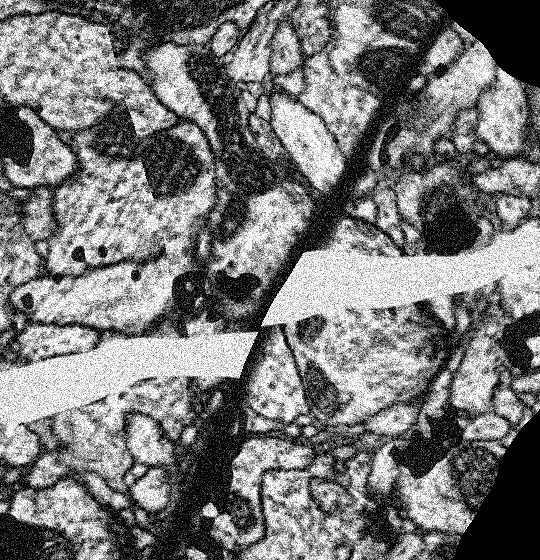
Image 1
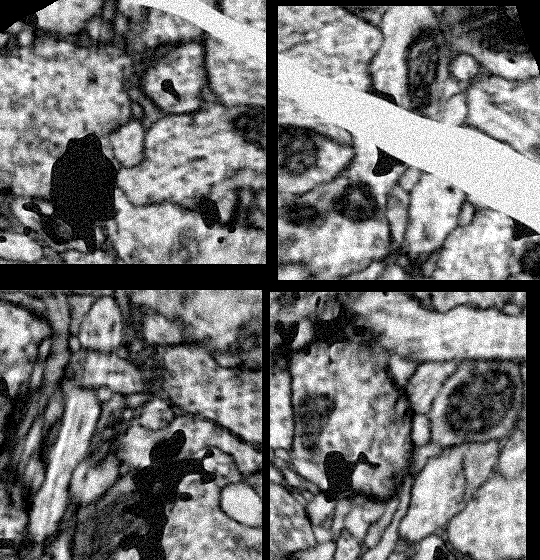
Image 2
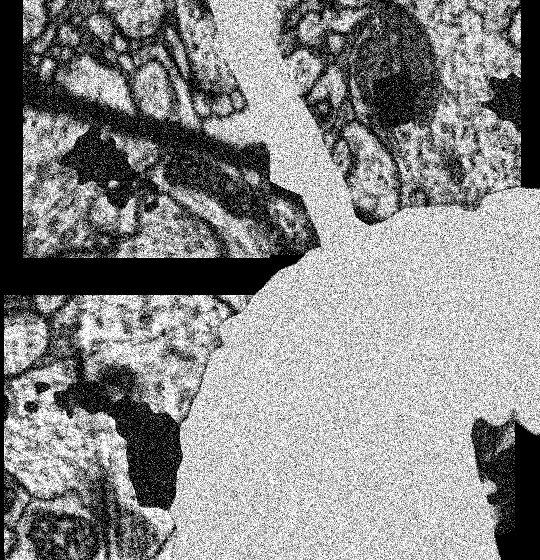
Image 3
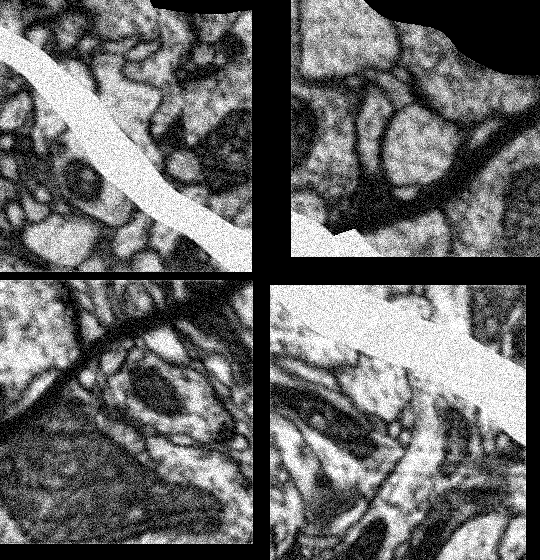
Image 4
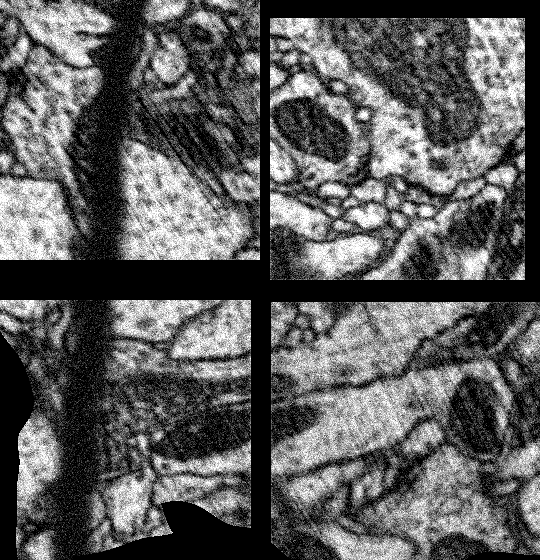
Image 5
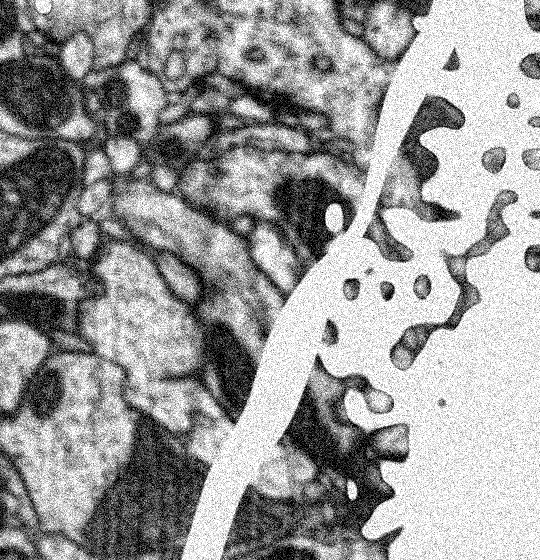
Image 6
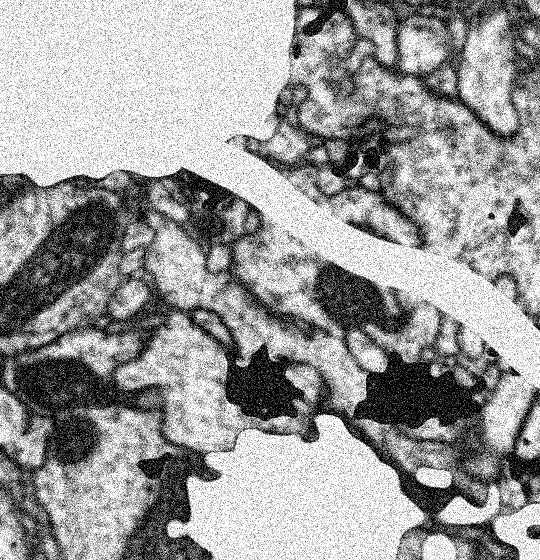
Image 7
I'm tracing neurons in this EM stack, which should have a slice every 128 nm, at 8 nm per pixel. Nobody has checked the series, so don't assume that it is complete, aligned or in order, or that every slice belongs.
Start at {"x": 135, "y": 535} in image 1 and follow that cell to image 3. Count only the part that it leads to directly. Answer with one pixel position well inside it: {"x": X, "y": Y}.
{"x": 337, "y": 44}

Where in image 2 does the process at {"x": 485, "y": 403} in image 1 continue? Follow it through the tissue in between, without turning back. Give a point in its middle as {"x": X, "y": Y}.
{"x": 446, "y": 485}

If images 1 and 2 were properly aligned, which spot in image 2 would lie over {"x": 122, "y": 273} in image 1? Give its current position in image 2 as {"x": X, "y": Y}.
{"x": 150, "y": 215}

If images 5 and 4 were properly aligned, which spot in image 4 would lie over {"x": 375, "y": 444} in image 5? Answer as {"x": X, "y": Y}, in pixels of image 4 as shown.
{"x": 511, "y": 495}

